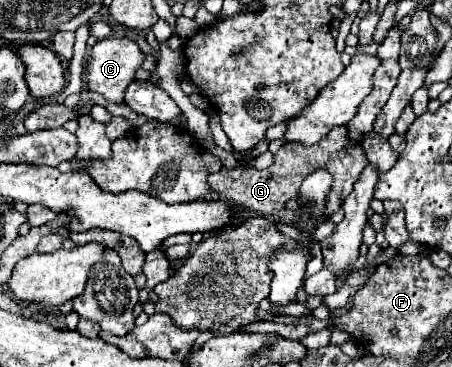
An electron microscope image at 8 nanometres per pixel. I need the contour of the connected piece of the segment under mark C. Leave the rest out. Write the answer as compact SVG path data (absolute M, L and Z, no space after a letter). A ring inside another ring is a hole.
M112 36L112 38L104 38L100 40L94 48L92 48L92 54L90 54L90 62L86 64L86 70L88 70L88 86L90 90L102 94L104 98L112 100L112 102L118 102L120 104L120 96L124 96L124 88L136 80L136 70L142 66L146 54L140 50L140 46L124 36Z

